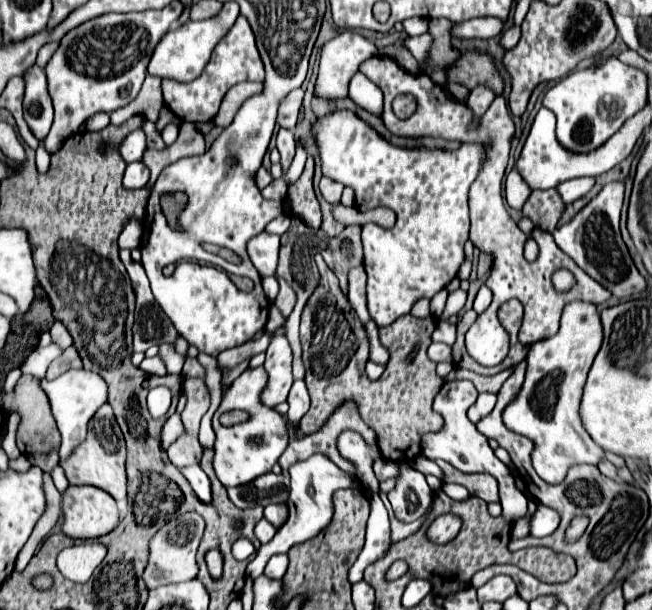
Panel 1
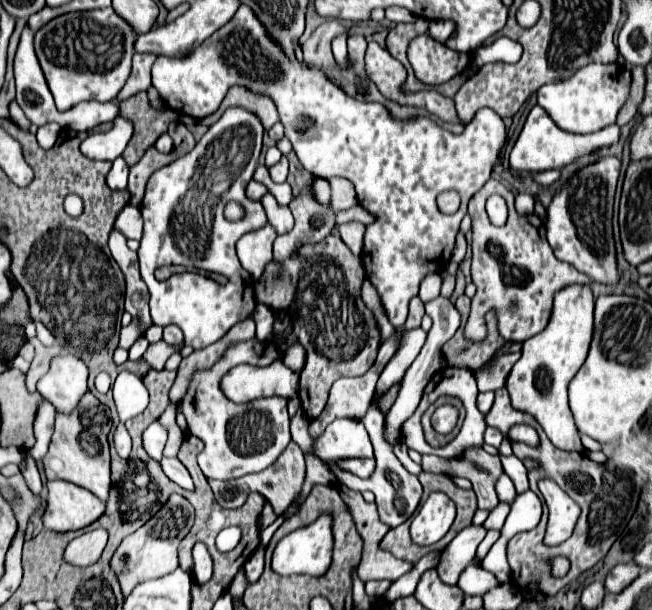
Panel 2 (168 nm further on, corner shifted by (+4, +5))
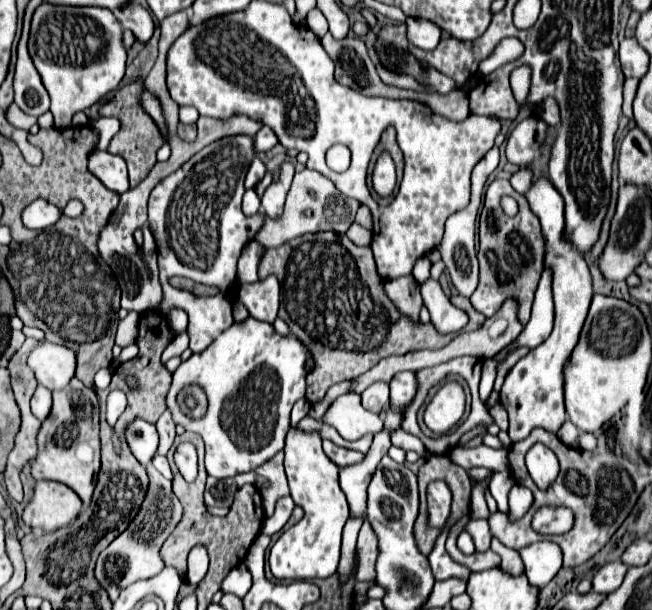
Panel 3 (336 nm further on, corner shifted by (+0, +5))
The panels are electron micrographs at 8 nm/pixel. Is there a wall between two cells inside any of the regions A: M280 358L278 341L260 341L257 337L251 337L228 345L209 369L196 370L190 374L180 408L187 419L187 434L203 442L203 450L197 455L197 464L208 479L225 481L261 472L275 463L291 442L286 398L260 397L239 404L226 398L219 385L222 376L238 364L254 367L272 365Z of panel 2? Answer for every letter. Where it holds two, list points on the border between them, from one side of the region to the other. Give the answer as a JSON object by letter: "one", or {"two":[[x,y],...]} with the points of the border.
{"A":"one"}

